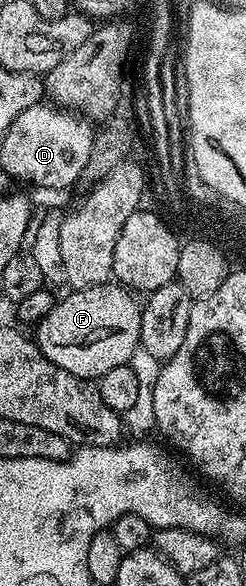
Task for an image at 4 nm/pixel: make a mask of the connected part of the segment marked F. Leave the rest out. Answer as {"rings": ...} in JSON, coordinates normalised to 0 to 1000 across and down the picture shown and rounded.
{"rings":[[[463,480],[423,481],[402,486],[402,490],[346,490],[333,497],[289,495],[280,502],[285,503],[260,505],[256,510],[248,505],[248,509],[224,515],[215,527],[203,529],[159,551],[146,553],[146,565],[154,565],[146,584],[175,609],[183,609],[195,616],[211,616],[244,630],[260,630],[276,637],[293,637],[317,647],[358,647],[370,650],[411,647],[423,637],[439,637],[439,630],[472,630],[476,626],[516,625],[537,608],[545,608],[545,601],[565,597],[569,580],[577,575],[577,527],[557,515],[545,519],[549,505],[533,502],[516,491]]]}

